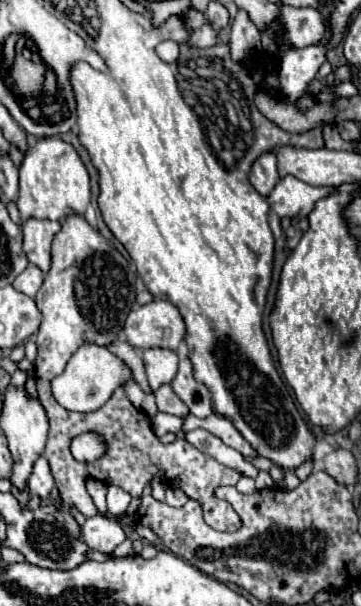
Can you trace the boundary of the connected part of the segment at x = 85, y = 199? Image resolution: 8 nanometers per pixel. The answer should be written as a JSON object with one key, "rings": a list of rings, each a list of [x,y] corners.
{"rings":[[[59,137],[37,141],[23,159],[19,169],[19,201],[17,207],[23,219],[51,219],[63,221],[69,215],[83,215],[91,203],[89,173],[71,143]]]}

